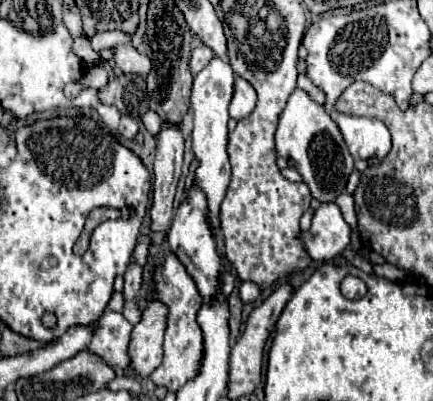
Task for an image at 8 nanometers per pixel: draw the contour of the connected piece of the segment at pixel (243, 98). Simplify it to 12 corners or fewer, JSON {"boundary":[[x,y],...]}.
{"boundary":[[235,76],[229,116],[241,120],[257,104],[255,88]]}

